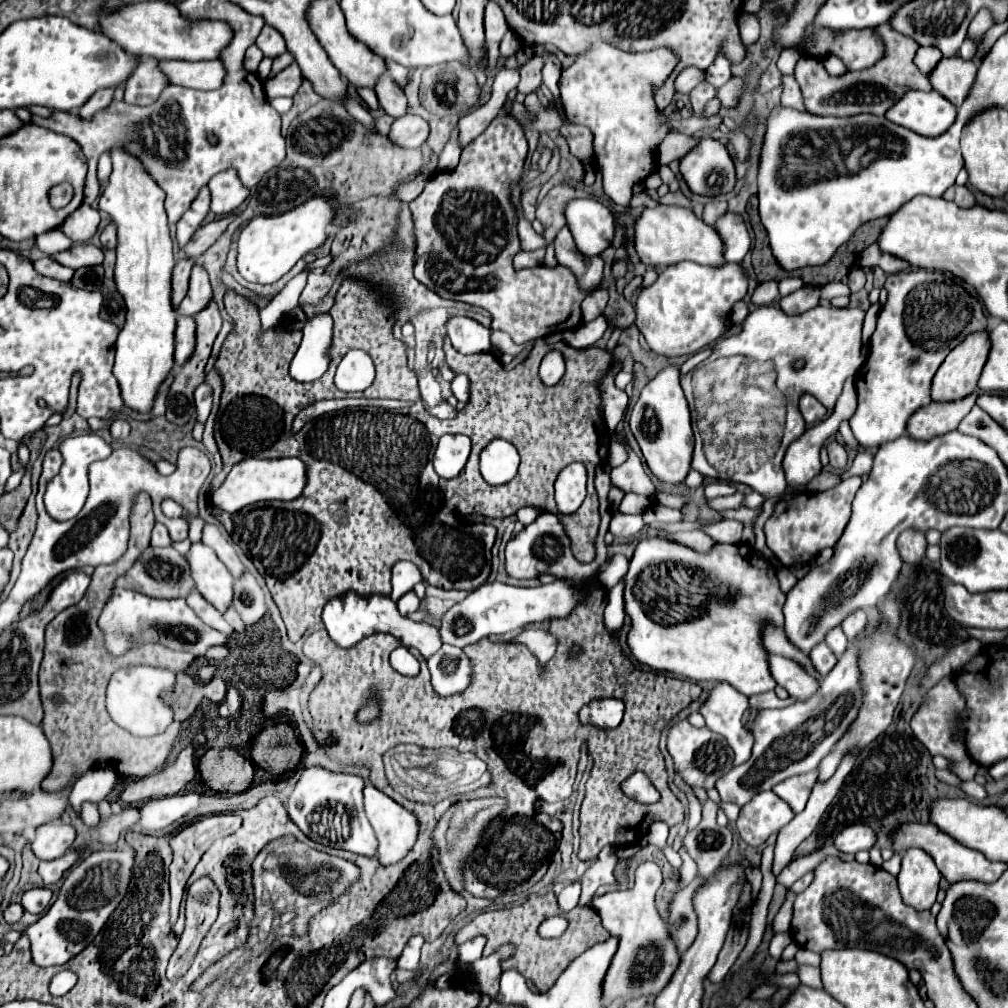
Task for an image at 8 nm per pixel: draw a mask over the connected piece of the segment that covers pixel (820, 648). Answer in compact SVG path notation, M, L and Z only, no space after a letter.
M825 643L817 645L817 647L809 653L809 659L811 659L815 671L821 673L821 677L825 677L825 675L835 667L835 663L837 663L837 657L829 651L829 647L827 647Z

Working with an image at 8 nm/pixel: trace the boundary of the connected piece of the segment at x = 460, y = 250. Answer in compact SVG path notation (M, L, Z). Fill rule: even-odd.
M501 111L489 123L489 127L463 149L459 165L453 171L435 173L427 181L423 193L411 201L411 215L417 235L415 279L427 285L443 299L463 301L487 309L493 317L490 327L509 333L515 343L527 343L545 337L555 327L577 327L581 323L579 305L587 295L577 287L577 281L567 267L559 265L557 269L543 269L543 265L539 265L535 269L513 269L513 257L521 247L517 237L517 211L511 203L511 189L519 187L523 179L525 159L525 131L517 117L513 117L507 111Z

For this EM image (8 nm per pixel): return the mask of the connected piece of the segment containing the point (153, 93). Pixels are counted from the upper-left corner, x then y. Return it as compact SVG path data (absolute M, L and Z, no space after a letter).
M143 57L139 67L133 71L133 77L125 87L125 101L135 105L151 105L159 99L161 91L171 85L169 77L159 69L159 59Z

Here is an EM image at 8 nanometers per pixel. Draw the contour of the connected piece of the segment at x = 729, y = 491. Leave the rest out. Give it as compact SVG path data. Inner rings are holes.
M714 480L709 485L705 485L705 497L715 499L715 497L727 497L737 493L735 486L722 480Z

